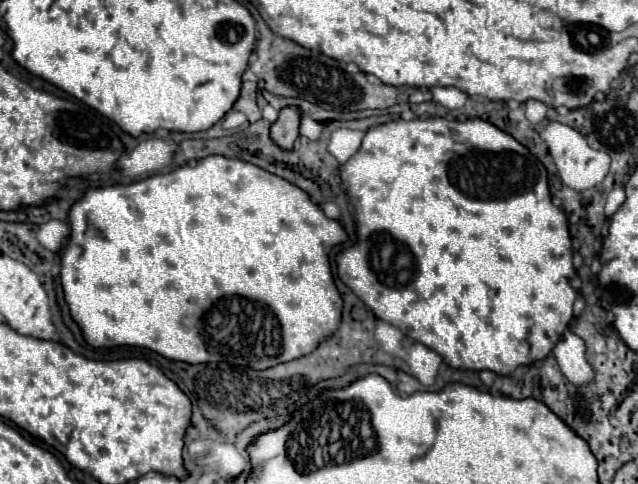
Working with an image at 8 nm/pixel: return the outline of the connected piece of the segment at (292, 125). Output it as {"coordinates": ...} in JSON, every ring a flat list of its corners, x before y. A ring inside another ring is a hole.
{"coordinates":[[286,107,286,109,282,109,278,121,270,127,270,137,272,137,272,141,274,141,280,149,284,149,284,151,292,149,294,143,296,143,296,139,300,137,300,135,298,135,298,125,300,125,300,113,298,113,298,109,296,109,296,107]]}

